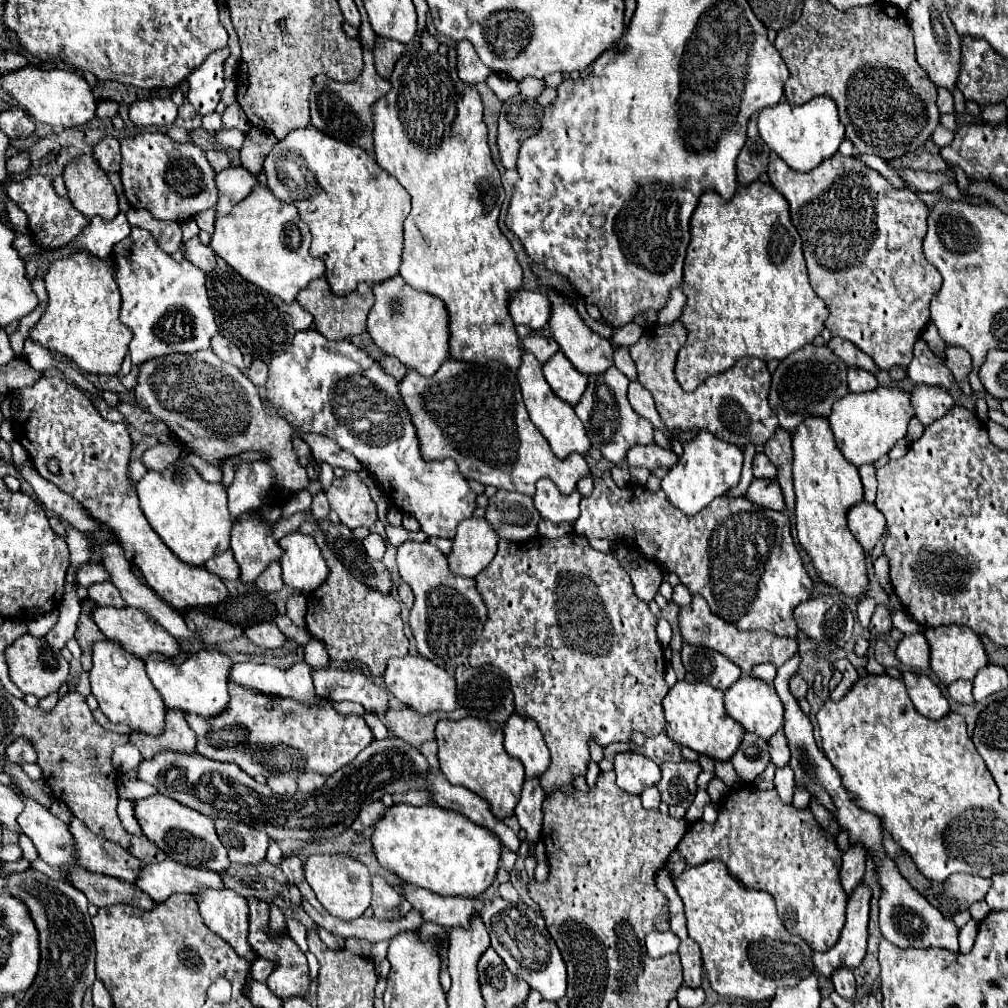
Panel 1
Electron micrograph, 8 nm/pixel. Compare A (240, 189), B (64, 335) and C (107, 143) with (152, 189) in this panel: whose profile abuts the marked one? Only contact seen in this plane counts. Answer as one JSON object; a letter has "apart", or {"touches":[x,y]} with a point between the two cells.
{"A":{"touches":[217,190]},"B":"apart","C":{"touches":[120,155]}}

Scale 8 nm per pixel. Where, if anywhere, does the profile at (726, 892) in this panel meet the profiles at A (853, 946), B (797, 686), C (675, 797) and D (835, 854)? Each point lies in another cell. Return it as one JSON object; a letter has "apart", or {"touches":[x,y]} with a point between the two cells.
{"A":{"touches":[813,963]},"B":"apart","C":"apart","D":{"touches":[758,890]}}

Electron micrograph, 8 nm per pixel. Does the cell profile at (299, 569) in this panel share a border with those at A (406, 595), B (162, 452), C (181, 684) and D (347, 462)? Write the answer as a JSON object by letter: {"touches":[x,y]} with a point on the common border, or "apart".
{"A":"apart","B":"apart","C":"apart","D":"apart"}

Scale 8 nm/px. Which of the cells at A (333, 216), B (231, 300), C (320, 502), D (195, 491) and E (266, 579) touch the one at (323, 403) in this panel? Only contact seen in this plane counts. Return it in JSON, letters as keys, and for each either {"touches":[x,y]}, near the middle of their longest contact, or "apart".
{"A":"apart","B":{"touches":[291,342]},"C":"apart","D":"apart","E":"apart"}

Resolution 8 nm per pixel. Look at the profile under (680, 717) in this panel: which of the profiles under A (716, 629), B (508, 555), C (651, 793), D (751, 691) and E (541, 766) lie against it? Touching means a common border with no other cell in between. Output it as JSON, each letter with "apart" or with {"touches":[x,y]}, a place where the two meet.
{"A":"apart","B":{"touches":[663,709]},"C":"apart","D":{"touches":[730,715]},"E":"apart"}

